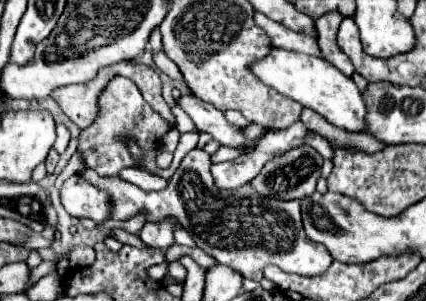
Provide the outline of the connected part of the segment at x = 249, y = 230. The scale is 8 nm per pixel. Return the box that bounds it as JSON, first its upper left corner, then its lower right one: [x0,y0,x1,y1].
[76,148,334,282]

